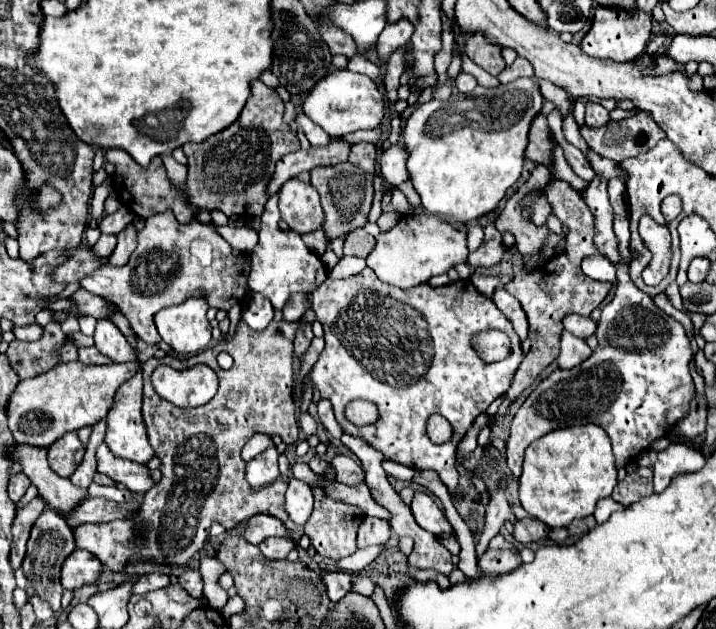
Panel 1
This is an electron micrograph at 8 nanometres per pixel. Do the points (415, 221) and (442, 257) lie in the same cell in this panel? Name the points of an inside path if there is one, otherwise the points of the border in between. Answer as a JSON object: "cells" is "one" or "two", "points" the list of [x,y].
{"cells":"one","points":[[424,239]]}

